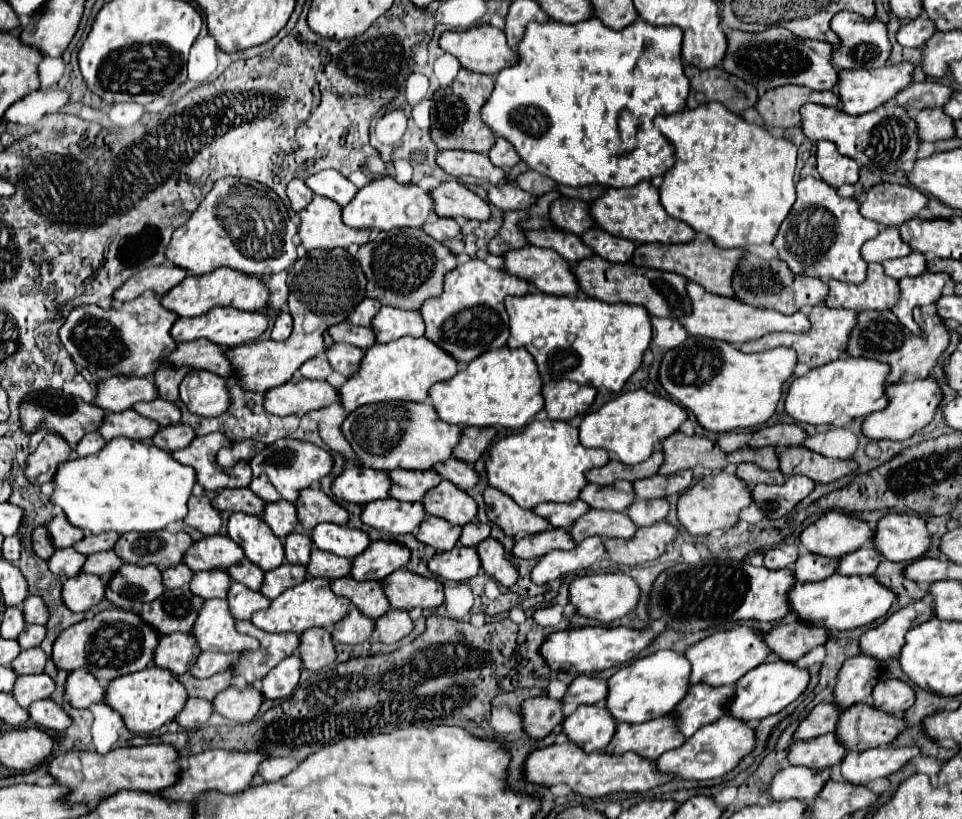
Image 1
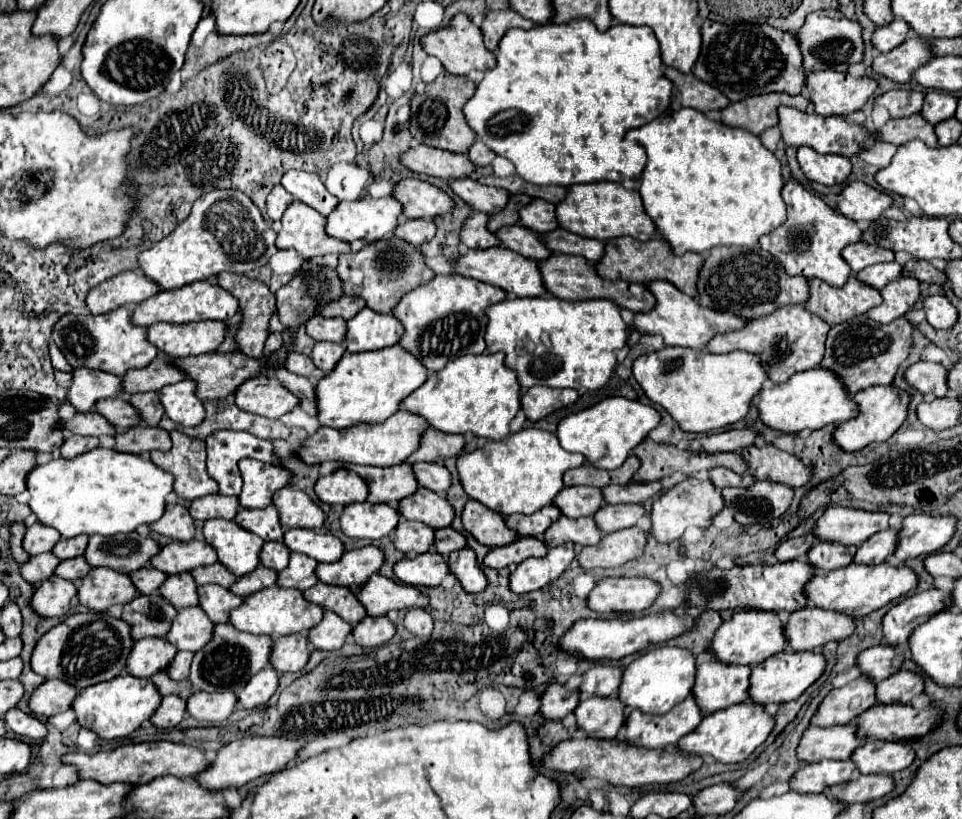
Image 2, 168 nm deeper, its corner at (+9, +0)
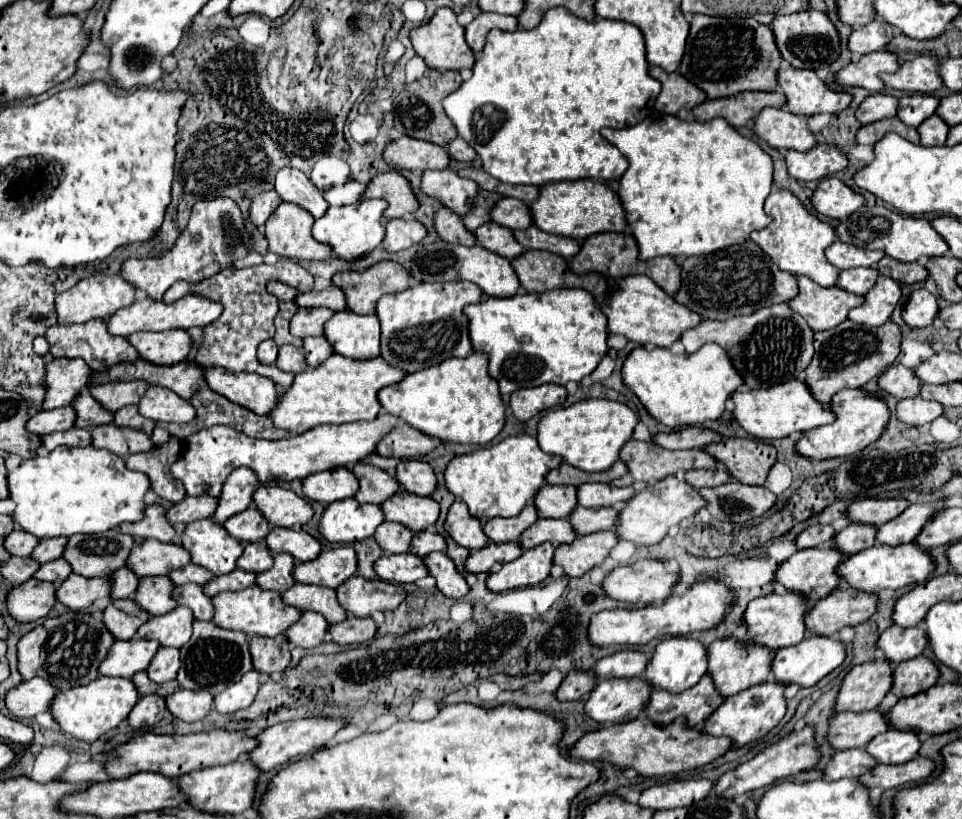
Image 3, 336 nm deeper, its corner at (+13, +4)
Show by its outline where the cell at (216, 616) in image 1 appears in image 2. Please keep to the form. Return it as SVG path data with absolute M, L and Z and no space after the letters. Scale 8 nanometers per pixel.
M191 606L191 608L179 610L165 638L171 644L175 644L179 650L195 652L195 650L201 650L207 642L211 642L213 628L215 624L207 618L207 614L203 614L203 608Z

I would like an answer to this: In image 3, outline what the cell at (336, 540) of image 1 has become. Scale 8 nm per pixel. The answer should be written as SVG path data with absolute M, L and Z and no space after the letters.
M271 528L265 536L265 544L271 554L285 552L295 558L295 562L307 562L319 556L321 544L311 534L301 528Z

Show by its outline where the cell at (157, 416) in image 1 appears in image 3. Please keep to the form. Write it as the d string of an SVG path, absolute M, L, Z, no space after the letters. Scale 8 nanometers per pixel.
M87 390L79 392L71 406L75 410L75 426L77 428L89 428L91 430L95 426L113 422L113 414L109 414L105 408L101 408L99 402L95 402L95 398Z

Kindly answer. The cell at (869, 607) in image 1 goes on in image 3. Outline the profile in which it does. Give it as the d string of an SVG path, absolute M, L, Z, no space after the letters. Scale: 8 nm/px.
M909 542L903 546L883 546L883 544L875 544L867 550L861 550L853 556L849 556L841 566L839 566L839 574L843 576L843 580L857 588L857 590L865 590L865 592L881 592L885 588L897 590L909 584L921 584L929 578L929 574L935 570L935 562L929 554L929 550L919 548L917 542Z

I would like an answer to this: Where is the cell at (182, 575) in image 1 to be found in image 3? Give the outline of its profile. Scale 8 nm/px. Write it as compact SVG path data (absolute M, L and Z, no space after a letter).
M127 568L115 570L115 574L111 574L111 600L133 596L137 584L139 584L139 578L131 570Z

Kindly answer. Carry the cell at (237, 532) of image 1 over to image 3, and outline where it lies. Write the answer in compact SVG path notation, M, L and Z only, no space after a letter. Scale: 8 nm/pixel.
M203 518L189 522L181 534L181 546L191 554L191 562L207 568L215 576L235 570L235 562L243 552L243 544L217 526L213 520Z

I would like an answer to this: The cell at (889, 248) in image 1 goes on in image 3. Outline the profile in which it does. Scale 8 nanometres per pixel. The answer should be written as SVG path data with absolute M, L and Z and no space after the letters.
M837 240L825 250L825 256L835 268L849 270L857 266L875 266L885 254L881 250L863 250Z

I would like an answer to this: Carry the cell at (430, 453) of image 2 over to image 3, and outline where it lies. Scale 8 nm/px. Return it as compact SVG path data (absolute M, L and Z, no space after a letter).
M403 420L391 428L389 434L379 440L375 454L379 456L393 456L393 458L415 458L429 454L439 444L437 438L427 438L427 434L419 434L419 430L407 426Z

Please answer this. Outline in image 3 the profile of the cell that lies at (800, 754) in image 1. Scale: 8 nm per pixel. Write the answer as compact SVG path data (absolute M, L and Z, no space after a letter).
M879 710L869 712L837 712L831 718L831 730L829 740L831 744L843 744L833 746L835 750L849 750L849 748L865 748L871 738L875 738L881 732L887 732L889 724Z

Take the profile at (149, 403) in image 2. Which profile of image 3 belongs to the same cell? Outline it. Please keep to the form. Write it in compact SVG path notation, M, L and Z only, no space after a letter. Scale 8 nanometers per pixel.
M125 406L121 410L117 410L113 414L113 424L119 426L119 428L133 428L133 430L141 430L145 434L151 434L153 428L155 428L155 422L143 418L139 412L137 412L137 406Z

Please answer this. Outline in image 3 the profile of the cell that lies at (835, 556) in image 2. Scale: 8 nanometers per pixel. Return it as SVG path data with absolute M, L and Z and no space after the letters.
M851 524L835 536L833 546L839 548L845 556L857 554L859 550L865 550L865 548L875 544L875 530L877 530L877 526Z

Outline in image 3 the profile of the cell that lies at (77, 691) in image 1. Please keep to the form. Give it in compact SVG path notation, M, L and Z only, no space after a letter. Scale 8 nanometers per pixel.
M43 678L25 680L11 688L5 696L5 706L15 718L33 718L39 712L47 712L55 688Z

